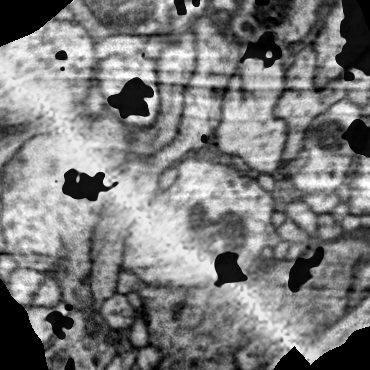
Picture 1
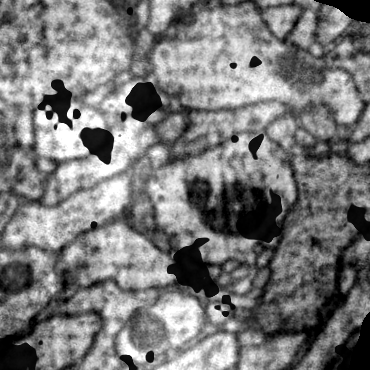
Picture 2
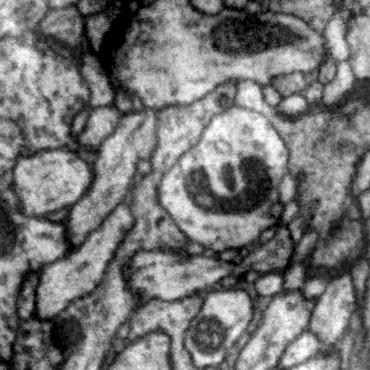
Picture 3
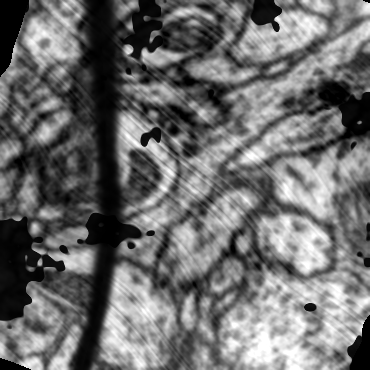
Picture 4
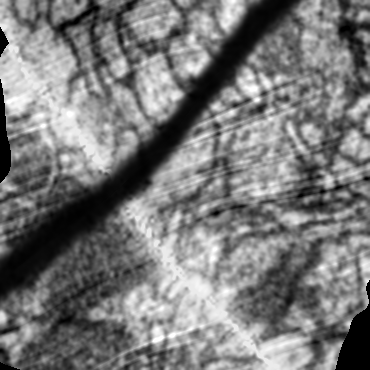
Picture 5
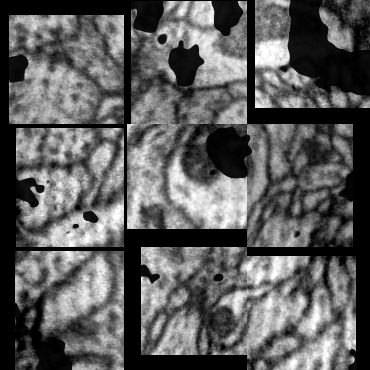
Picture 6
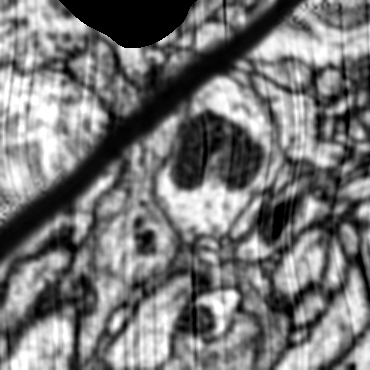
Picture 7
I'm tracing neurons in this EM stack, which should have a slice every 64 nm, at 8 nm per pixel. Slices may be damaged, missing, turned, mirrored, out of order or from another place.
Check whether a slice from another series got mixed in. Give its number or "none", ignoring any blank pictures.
5

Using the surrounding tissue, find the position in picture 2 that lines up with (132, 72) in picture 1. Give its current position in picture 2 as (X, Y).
(56, 137)

